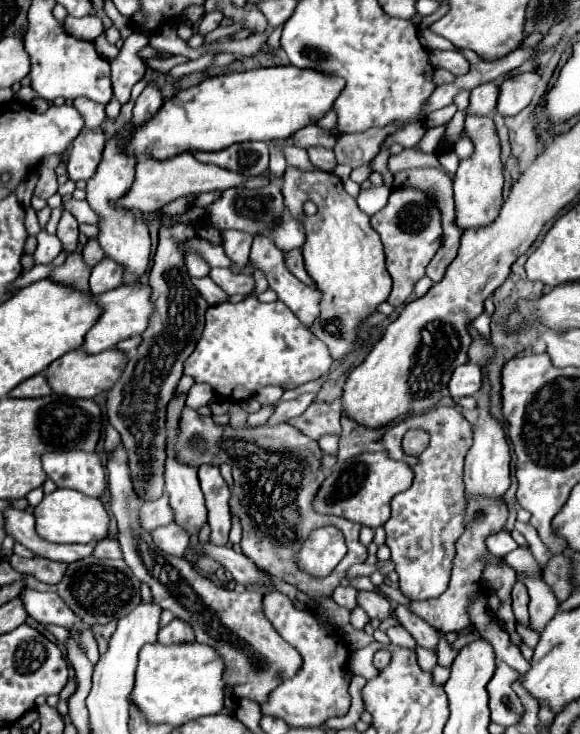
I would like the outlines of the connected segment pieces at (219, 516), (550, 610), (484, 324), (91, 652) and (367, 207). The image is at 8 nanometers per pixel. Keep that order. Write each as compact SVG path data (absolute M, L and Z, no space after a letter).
M202 464L198 468L200 486L206 498L208 508L208 524L210 524L210 544L224 546L228 544L228 532L230 532L230 486L220 474L218 466Z
M542 572L538 576L518 574L518 580L524 582L530 594L530 624L536 632L542 632L546 622L558 612L560 602L556 602L556 594L546 584Z
M484 312L473 322L474 328L483 336L490 336L490 316Z
M84 628L84 632L80 634L80 650L88 656L88 660L92 664L98 662L98 646L96 646L96 640L88 628Z
M372 186L370 190L362 190L360 196L356 198L358 208L360 208L364 214L374 216L380 208L384 208L384 204L388 202L390 192L392 192L392 188L388 188L388 186Z

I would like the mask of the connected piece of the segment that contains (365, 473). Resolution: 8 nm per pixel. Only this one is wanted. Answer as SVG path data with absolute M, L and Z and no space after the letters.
M366 452L358 454L336 468L330 470L326 480L322 482L320 490L312 500L312 508L320 514L334 514L342 516L350 522L378 528L390 518L390 500L398 492L404 492L412 484L412 470L406 462L396 462L386 456L386 452Z

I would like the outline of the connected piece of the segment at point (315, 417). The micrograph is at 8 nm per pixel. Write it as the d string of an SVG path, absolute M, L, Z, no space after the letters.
M312 402L304 414L288 420L294 428L306 436L318 440L322 434L340 434L340 410L330 402Z

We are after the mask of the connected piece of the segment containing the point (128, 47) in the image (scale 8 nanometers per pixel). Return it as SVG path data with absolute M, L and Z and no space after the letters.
M133 32L130 38L124 42L120 54L110 62L114 98L120 100L122 104L126 104L130 100L132 86L138 80L142 80L146 74L146 64L138 56L138 52L144 44L149 44L149 38L141 33Z

